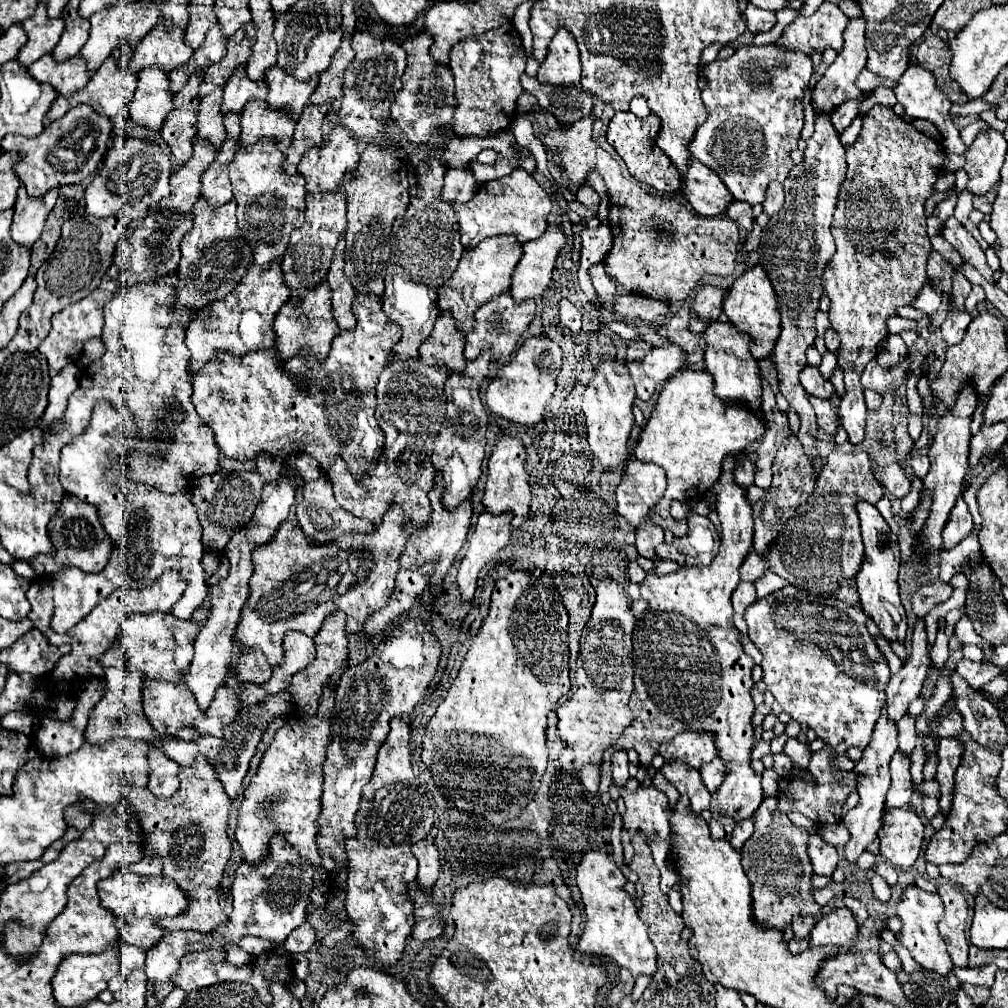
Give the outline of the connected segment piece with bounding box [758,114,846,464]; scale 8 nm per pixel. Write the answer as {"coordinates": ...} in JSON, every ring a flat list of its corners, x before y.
{"coordinates":[[816,114,816,130,812,138,806,142,804,162,794,166,790,176,784,182,786,202,778,218,774,216,766,230,762,230,760,242,760,266,766,270,778,298,780,298,780,316,782,316,782,332,774,348,774,366,778,370,780,392,796,408,800,416,800,430,798,440,804,446,804,454,808,454,810,462,816,464,820,454,816,450,816,436,818,424,812,404,808,402,806,390,800,386,798,374,806,366,806,350,814,344,816,326,814,314,818,312,818,302,822,296,822,272,828,260,834,254,834,238,830,234,832,214,836,208,838,190,844,182,846,162,844,162,844,148,840,144,840,136,830,122,828,114]]}

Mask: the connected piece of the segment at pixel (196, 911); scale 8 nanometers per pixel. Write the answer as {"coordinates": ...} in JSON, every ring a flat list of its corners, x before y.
{"coordinates":[[202,754,192,766,180,766,178,778,180,788,172,798,158,798,148,788,136,788,124,794,124,802,136,810,136,816,148,836,146,856,160,854,164,858,162,874,176,880,188,896,186,912,176,918,164,918,160,926,164,930,194,930,210,934,218,928,218,924,228,920,218,904,218,884,232,854,232,842,228,838,230,798,222,782,216,778,216,770]]}

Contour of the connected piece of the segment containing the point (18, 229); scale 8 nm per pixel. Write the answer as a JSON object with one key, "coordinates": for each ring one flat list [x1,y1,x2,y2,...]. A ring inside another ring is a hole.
{"coordinates":[[24,186,18,188,18,198,14,206,14,222,12,222,12,238,18,244,32,246,44,230,46,216,54,208,58,198,58,190,48,190,48,194,40,198,28,196]]}

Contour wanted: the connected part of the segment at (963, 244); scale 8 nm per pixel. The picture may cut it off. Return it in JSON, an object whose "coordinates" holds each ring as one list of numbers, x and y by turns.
{"coordinates":[[950,216,946,222,944,222,944,228,942,228,942,236,960,252,960,256,970,262,974,268,980,270,980,274,988,280,988,282,994,282,992,280,992,270,990,266,986,264,986,258,984,258,984,252,982,248,978,246,978,242,972,238,972,234,954,218]]}

